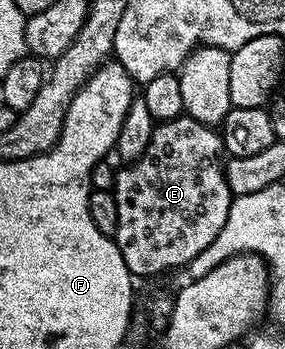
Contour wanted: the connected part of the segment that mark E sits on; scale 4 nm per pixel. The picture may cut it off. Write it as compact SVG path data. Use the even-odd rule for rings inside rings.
M184 113L176 119L162 120L153 137L149 137L143 158L116 170L113 190L117 201L117 233L113 238L132 276L159 275L193 262L202 251L211 251L217 233L225 225L225 217L229 217L233 198L223 178L224 155L220 132Z

